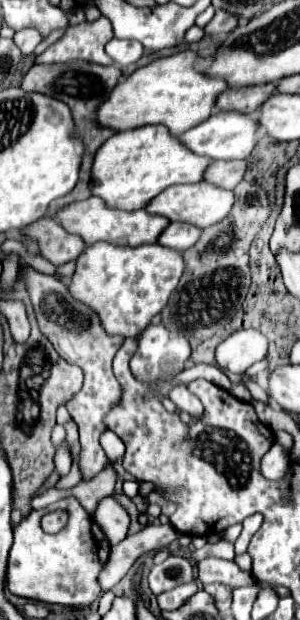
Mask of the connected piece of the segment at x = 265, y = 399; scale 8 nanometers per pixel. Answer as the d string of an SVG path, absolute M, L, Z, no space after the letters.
M245 381L245 385L247 385L247 389L251 391L253 399L257 399L257 401L261 401L261 403L265 403L265 405L271 405L269 395L267 395L267 391L265 391L263 387L259 387L255 381Z

